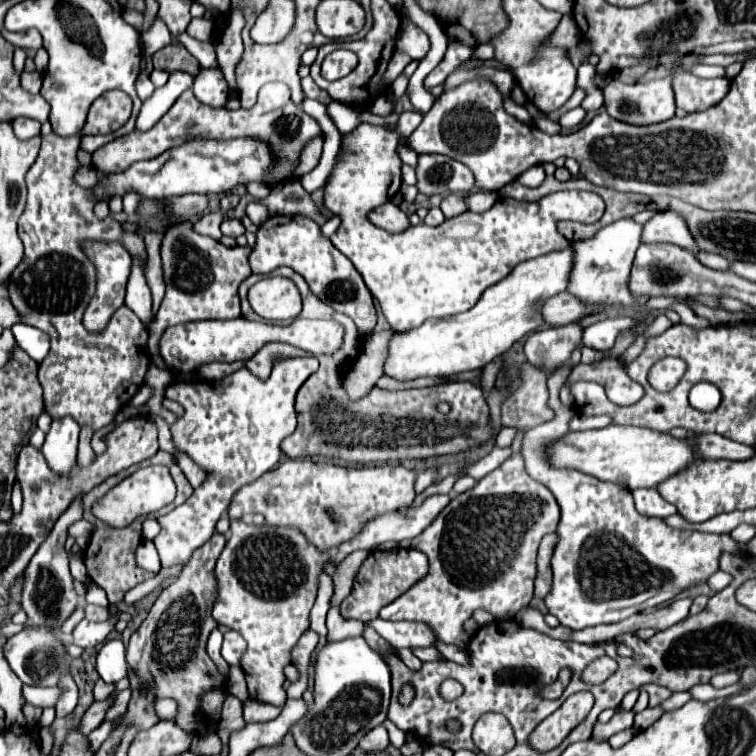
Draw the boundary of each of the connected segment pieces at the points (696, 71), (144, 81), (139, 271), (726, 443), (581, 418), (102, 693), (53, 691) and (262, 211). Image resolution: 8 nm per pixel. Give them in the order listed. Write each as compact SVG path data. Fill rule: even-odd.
M694 65L688 69L692 75L696 77L724 77L724 67L718 67L718 65Z
M144 71L141 72L136 82L136 91L137 94L139 95L139 98L142 101L145 101L147 98L151 96L154 90L155 86L151 82L149 74Z
M132 257L132 273L126 285L126 307L130 307L142 321L152 323L152 297L150 287L144 277L144 267L140 265L138 257Z
M700 435L698 439L694 439L694 443L698 445L698 451L702 455L706 455L708 459L730 459L730 461L746 461L754 457L754 449L746 447L742 443L734 443L726 437L720 435Z
M576 415L570 419L570 431L586 431L592 429L594 425L604 427L604 423L612 423L612 417L608 415L600 415L600 417L586 417L586 415Z
M98 679L96 681L96 685L94 685L94 699L98 699L98 701L104 701L110 693L114 691L114 685L110 685L110 683L104 683L102 679Z
M24 687L22 697L24 703L36 705L36 707L54 707L60 691L58 687Z
M256 201L248 203L248 207L246 207L246 215L252 219L254 225L260 225L262 221L268 219L268 211L266 211L266 207L260 205L260 203L256 203Z

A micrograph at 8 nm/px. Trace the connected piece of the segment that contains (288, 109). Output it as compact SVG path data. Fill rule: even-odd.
M268 83L260 89L258 101L252 109L214 109L204 103L200 103L194 93L188 89L186 93L180 95L180 99L172 105L172 109L146 133L132 131L124 137L114 139L112 143L100 147L92 155L92 163L96 169L116 173L128 169L132 163L142 161L142 159L154 159L160 153L180 147L184 141L190 139L216 139L216 141L228 141L228 139L238 139L238 137L250 137L256 141L262 141L270 147L272 153L272 167L270 167L270 177L274 183L284 183L296 175L296 169L300 165L300 155L304 147L316 139L324 137L322 127L318 121L302 111L300 105L294 105L290 101L290 89L284 83ZM280 163L298 163L298 165L280 165Z

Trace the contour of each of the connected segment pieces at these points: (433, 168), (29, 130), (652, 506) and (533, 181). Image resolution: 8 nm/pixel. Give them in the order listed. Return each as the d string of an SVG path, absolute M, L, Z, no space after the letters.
M420 155L418 157L418 191L424 195L468 193L476 189L476 179L466 165L444 155Z
M16 117L12 121L12 127L14 127L16 137L20 137L20 139L30 139L30 137L40 135L40 123L32 121L30 117Z
M636 489L634 490L634 503L636 509L642 515L650 517L668 517L676 513L676 507L672 507L656 489Z
M538 165L538 167L532 167L528 171L524 171L520 177L518 177L518 183L526 185L526 187L538 187L542 181L544 181L546 173L544 173L544 167Z

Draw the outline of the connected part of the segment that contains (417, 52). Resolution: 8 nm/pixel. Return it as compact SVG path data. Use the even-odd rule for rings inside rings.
M402 17L402 25L396 37L396 49L406 51L412 59L420 61L430 49L429 37L422 29L418 29L416 25L412 25Z

